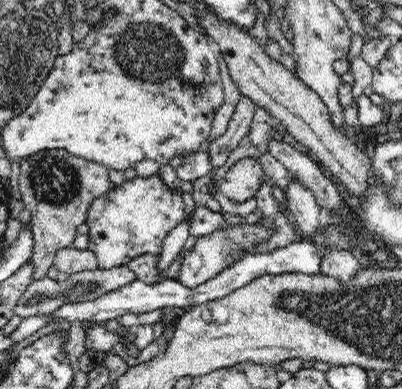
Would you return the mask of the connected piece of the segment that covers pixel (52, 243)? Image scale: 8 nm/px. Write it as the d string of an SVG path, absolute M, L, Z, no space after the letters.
M64 150L45 151L25 160L19 176L19 190L23 204L31 211L30 226L34 238L33 257L35 278L43 279L55 262L57 251L73 245L77 228L86 222L89 208L103 194L113 190L109 179L109 169L83 158L71 155Z

